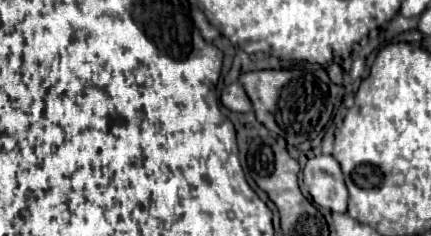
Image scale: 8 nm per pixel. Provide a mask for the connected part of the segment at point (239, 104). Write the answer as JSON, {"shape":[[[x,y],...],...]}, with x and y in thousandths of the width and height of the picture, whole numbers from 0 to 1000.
{"shape":[[[543,347],[515,381],[510,432],[515,432],[515,449],[524,449],[529,466],[543,466],[543,475],[580,475],[585,466],[580,415],[571,407],[561,356],[552,356],[552,347]]]}

